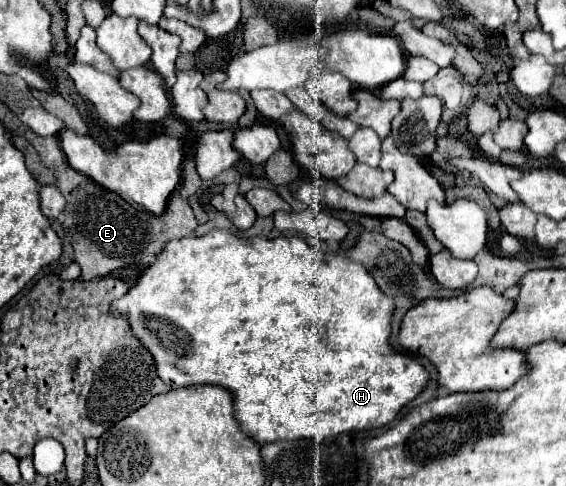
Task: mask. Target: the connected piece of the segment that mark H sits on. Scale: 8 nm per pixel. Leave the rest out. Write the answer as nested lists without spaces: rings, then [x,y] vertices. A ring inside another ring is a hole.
[[[214,229],[208,231],[202,237],[182,237],[168,243],[168,247],[162,249],[158,259],[142,271],[140,279],[134,283],[134,287],[120,299],[112,303],[110,309],[114,315],[126,315],[130,319],[130,327],[136,339],[142,341],[144,347],[154,355],[158,375],[164,383],[170,383],[172,389],[176,387],[188,387],[198,383],[210,383],[220,385],[232,391],[234,395],[234,413],[240,421],[240,427],[244,433],[252,435],[258,443],[272,443],[272,441],[284,441],[284,439],[326,439],[332,435],[342,435],[348,431],[368,431],[376,427],[384,427],[396,419],[396,415],[402,411],[404,405],[408,405],[416,395],[420,395],[428,381],[430,373],[422,367],[420,361],[416,361],[412,355],[400,353],[390,345],[390,333],[392,333],[392,315],[394,315],[394,301],[386,297],[372,275],[362,267],[360,263],[334,253],[324,253],[314,247],[310,247],[304,239],[298,235],[280,235],[276,239],[264,239],[264,237],[252,237],[242,239],[232,235],[228,229]]]

